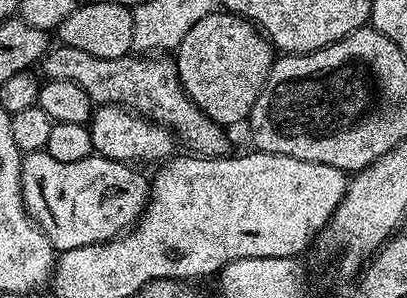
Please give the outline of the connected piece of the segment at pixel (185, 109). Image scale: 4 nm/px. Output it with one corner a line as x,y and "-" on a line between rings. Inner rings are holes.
56,45
40,60
38,67
39,70
44,70
44,79
74,81
74,85
86,89
93,104
127,107
153,123
161,123
183,146
184,143
188,146
185,148
189,152
199,153
204,157
216,157
225,150
225,128
206,117
206,113
202,113
202,109
194,105
191,97
184,92
175,62
171,58
145,57
143,54
131,53
116,60
107,60
94,57
85,50

